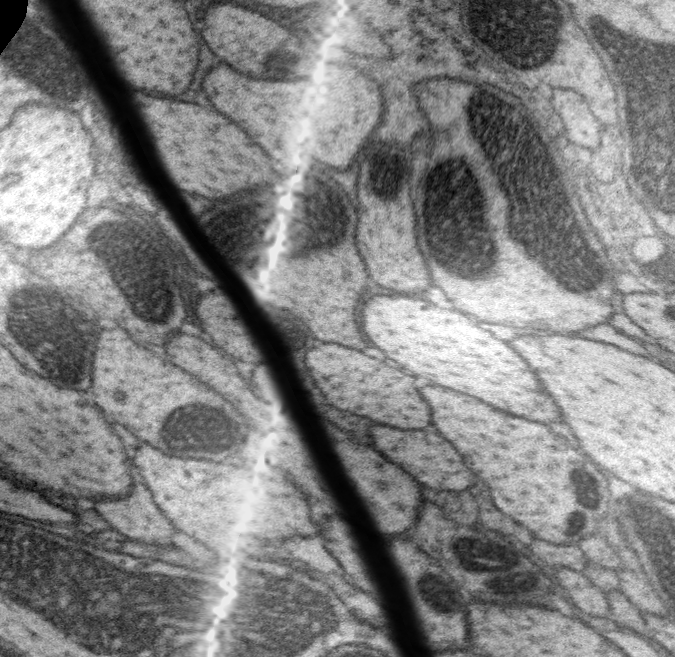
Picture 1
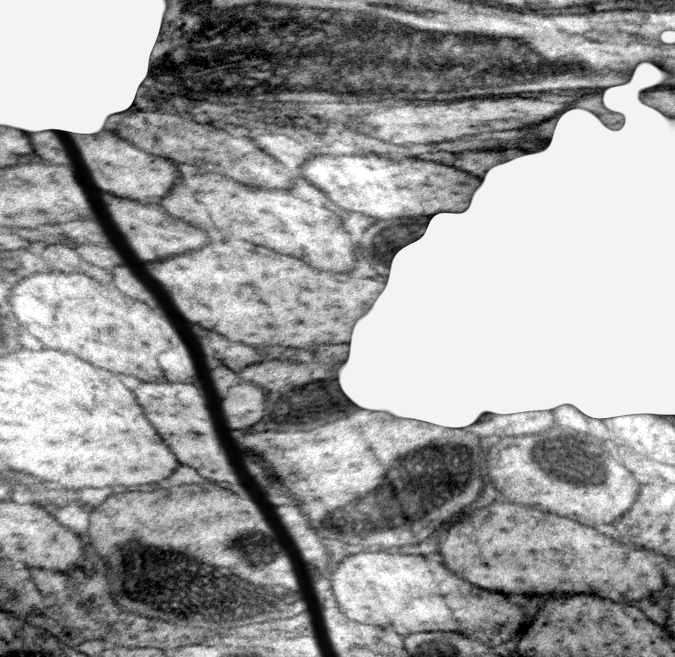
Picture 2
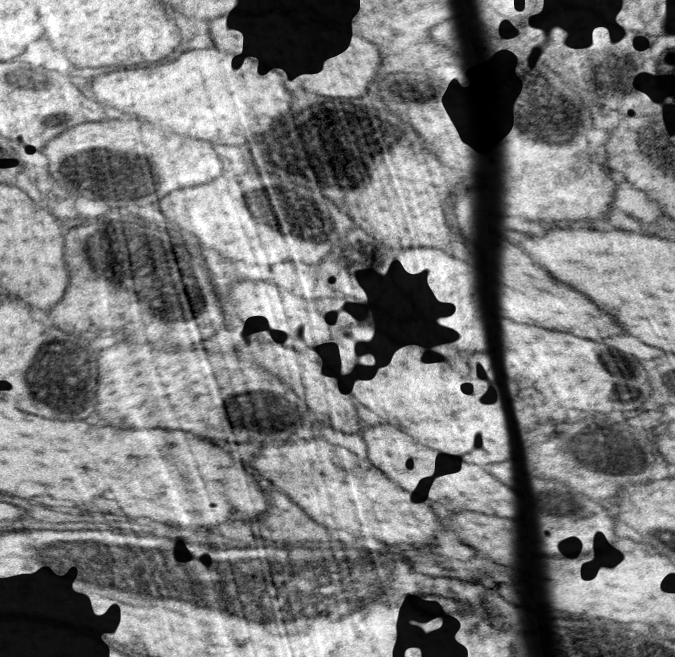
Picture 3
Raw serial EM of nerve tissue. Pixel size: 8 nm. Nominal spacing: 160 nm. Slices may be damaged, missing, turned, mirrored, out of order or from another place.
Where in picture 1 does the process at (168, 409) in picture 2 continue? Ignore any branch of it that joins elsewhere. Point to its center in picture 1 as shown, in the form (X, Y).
(433, 341)

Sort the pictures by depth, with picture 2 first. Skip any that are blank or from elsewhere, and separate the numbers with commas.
2, 1, 3

